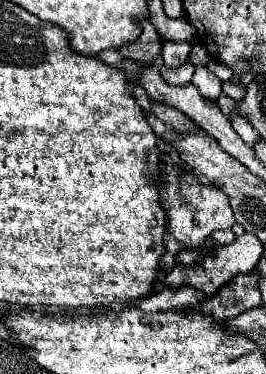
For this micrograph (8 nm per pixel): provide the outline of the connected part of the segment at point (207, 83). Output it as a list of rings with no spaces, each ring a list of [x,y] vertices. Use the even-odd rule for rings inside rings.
[[[206,64],[196,66],[192,82],[198,86],[200,94],[206,96],[206,98],[210,98],[210,100],[216,100],[222,94],[222,80],[218,80],[216,74],[212,70],[208,70]]]

